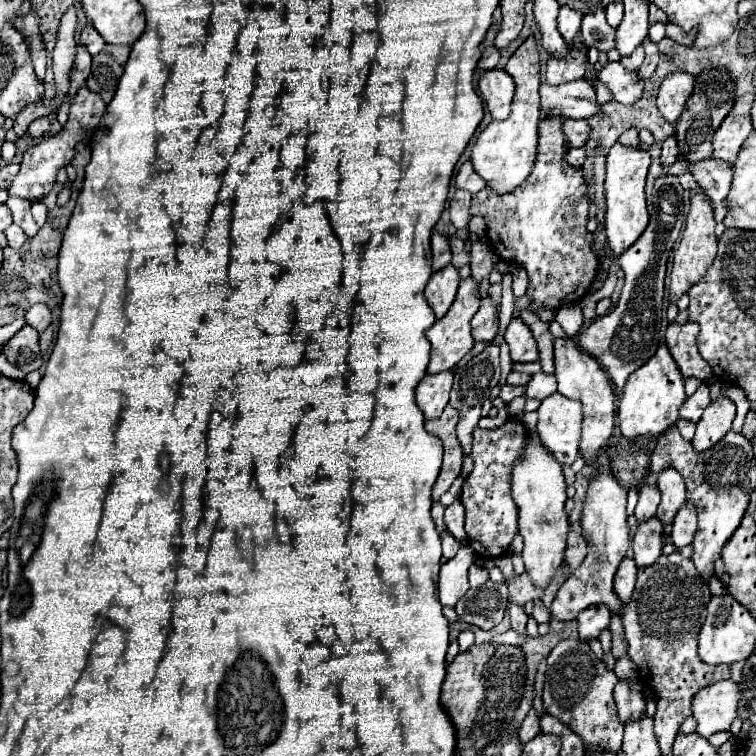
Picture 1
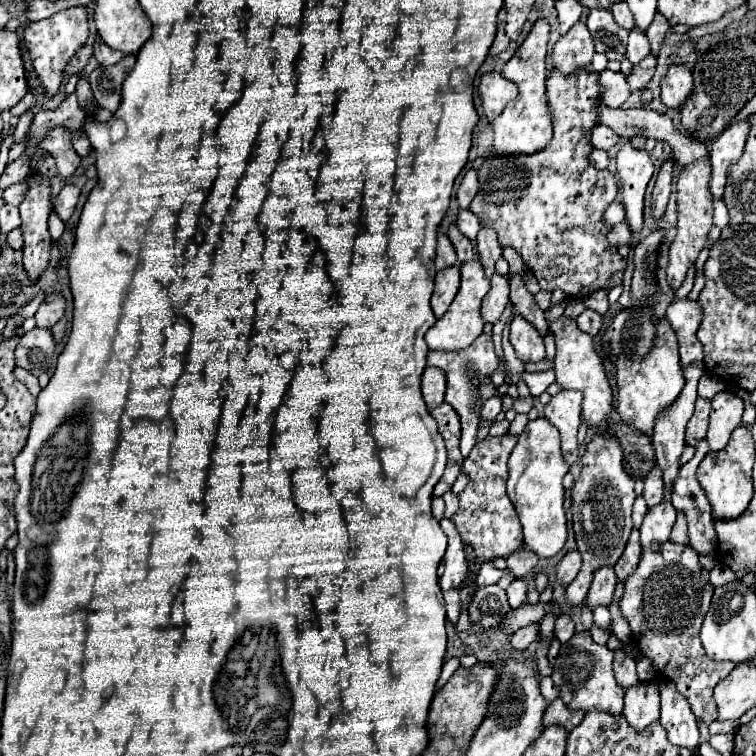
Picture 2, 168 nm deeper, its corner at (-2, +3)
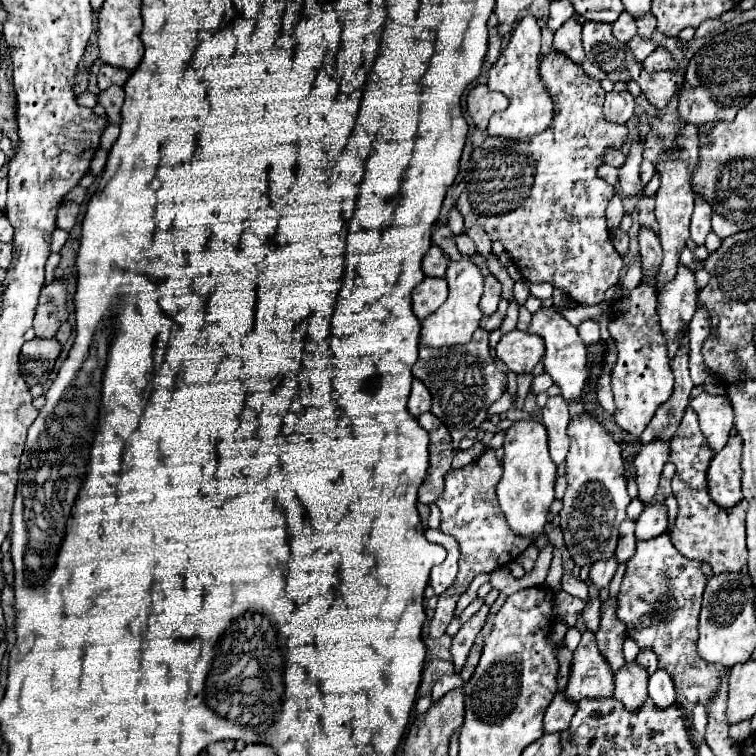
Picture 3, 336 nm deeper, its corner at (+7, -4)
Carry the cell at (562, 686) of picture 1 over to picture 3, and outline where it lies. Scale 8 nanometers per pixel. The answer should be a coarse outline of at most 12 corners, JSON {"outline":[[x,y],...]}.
{"outline":[[584,631],[574,651],[566,697],[614,693],[596,635]]}

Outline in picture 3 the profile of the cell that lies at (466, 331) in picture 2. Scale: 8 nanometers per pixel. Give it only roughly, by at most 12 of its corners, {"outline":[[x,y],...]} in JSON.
{"outline":[[450,263],[448,299],[422,323],[428,347],[468,343],[482,319],[484,277]]}

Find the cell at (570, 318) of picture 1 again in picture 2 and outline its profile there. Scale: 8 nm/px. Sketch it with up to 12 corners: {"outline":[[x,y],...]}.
{"outline":[[583,310],[577,326],[591,336],[601,330],[601,314]]}

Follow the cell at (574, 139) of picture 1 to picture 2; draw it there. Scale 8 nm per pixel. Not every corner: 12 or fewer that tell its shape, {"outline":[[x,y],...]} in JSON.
{"outline":[[597,124],[591,128],[593,148],[609,150],[619,136],[611,128]]}

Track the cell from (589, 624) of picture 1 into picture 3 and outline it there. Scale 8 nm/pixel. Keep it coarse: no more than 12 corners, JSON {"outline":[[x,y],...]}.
{"outline":[[616,557],[602,559],[590,569],[598,589],[608,587],[618,567]]}

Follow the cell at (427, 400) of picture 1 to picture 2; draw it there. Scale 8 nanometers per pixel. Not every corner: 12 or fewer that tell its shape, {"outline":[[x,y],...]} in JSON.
{"outline":[[425,368],[421,392],[429,410],[443,404],[441,368]]}

